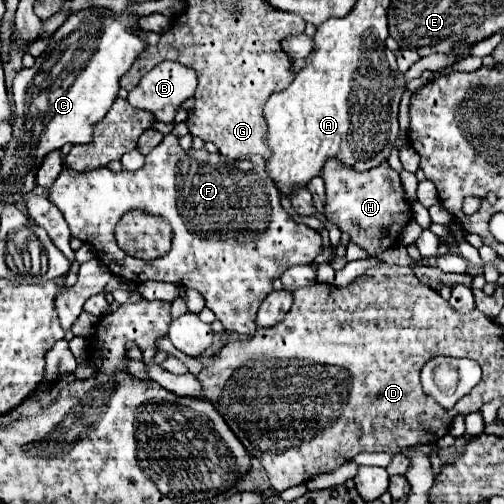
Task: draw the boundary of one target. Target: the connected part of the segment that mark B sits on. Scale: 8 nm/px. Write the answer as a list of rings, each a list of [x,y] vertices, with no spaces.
[[[163,62],[163,64],[155,66],[151,72],[147,72],[147,76],[141,78],[139,86],[129,92],[129,104],[133,108],[155,114],[155,118],[165,124],[171,124],[177,110],[181,108],[181,104],[195,94],[195,88],[197,88],[197,76],[191,68],[185,68],[177,62]]]

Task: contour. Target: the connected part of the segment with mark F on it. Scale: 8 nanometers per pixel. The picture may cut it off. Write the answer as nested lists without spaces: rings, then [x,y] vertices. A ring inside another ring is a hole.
[[[167,134],[163,142],[147,154],[145,166],[137,172],[109,172],[109,168],[95,168],[87,172],[73,172],[71,168],[63,170],[49,190],[49,200],[63,212],[71,228],[71,236],[91,244],[111,274],[135,286],[147,280],[157,280],[195,288],[205,298],[205,306],[217,316],[227,332],[247,336],[253,336],[257,330],[255,314],[265,296],[273,292],[273,280],[295,264],[311,264],[321,250],[321,236],[305,224],[293,222],[283,210],[279,192],[267,176],[265,160],[261,156],[251,156],[241,162],[201,150],[201,160],[193,160],[191,152],[185,152],[173,134]],[[135,208],[161,216],[173,226],[173,248],[163,258],[149,262],[137,260],[115,244],[113,230],[119,218]]]

